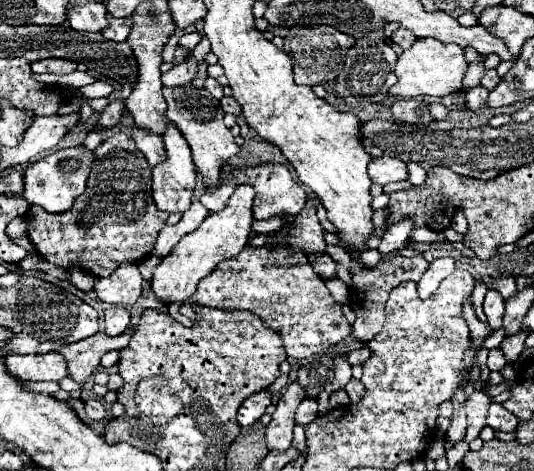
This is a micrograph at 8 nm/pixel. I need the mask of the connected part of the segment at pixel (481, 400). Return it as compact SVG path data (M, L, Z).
M476 382L474 384L474 392L472 396L466 400L466 416L468 416L468 432L466 432L466 442L470 444L472 440L478 438L478 432L482 430L482 426L486 426L486 414L488 414L488 406L490 406L490 398L486 394L482 394L482 384Z

